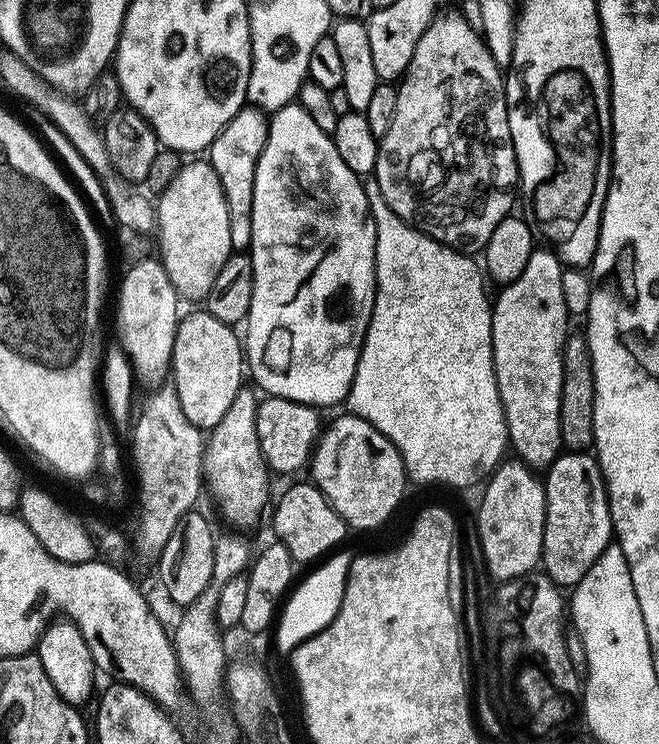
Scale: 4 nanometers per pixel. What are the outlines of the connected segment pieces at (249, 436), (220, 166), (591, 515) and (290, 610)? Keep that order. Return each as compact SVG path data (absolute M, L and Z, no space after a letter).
M241 386L238 390L234 402L230 402L230 410L226 410L226 418L222 418L222 422L211 429L204 449L204 474L207 483L216 484L221 491L221 499L231 507L235 517L242 514L259 515L270 498L270 474L264 463L256 429L258 396L251 387L249 388Z
M245 106L218 133L210 149L210 163L218 174L218 182L222 182L222 190L226 194L226 206L230 214L230 242L236 250L247 249L252 243L254 174L267 137L268 120L265 113L254 106Z
M565 451L556 457L546 469L543 477L544 497L546 498L546 514L544 515L544 551L542 553L543 571L556 581L557 585L574 586L598 562L601 554L613 543L612 511L608 505L608 487L604 484L604 475L600 469L600 461L587 451Z
M333 553L319 563L316 566L318 568L312 571L300 586L298 584L287 597L275 629L276 646L284 656L289 655L302 641L308 640L314 633L322 631L337 616L351 564L351 555L342 553Z

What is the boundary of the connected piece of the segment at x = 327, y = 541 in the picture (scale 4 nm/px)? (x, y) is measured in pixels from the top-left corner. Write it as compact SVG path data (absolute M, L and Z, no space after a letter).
M311 482L305 484L289 483L288 489L275 501L272 509L271 531L276 531L275 539L288 545L293 561L297 565L308 564L327 557L333 550L339 549L344 535L350 532L344 519L330 506L330 502L319 488Z

